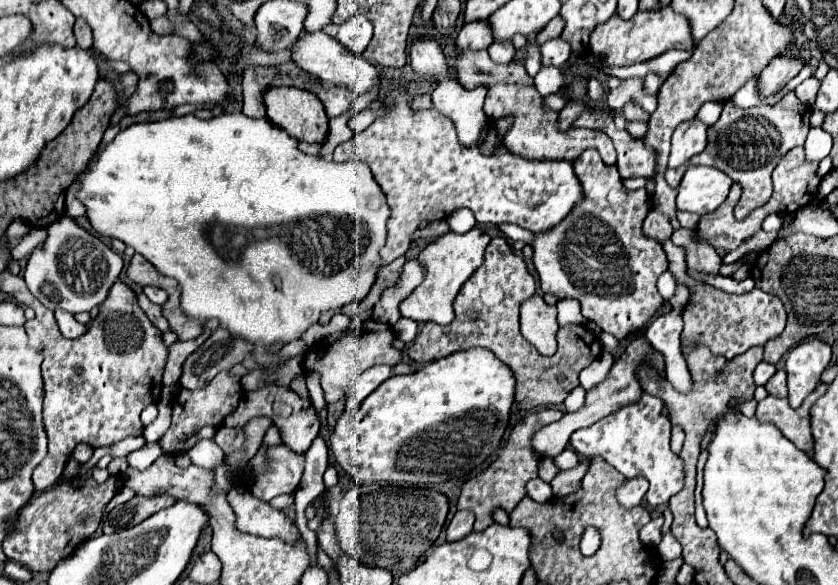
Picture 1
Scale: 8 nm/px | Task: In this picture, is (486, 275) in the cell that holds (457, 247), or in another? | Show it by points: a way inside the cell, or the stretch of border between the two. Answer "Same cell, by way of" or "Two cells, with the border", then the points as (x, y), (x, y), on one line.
Two cells, with the border (455, 300), (462, 285), (465, 285), (466, 281), (469, 281), (470, 277), (473, 277), (473, 274), (484, 264), (485, 250), (490, 244), (491, 239)

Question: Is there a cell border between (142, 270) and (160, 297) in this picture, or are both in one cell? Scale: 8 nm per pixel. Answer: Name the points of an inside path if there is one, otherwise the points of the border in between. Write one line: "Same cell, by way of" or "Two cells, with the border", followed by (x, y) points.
Two cells, with the border (144, 288), (145, 286), (151, 285), (152, 287), (159, 287), (160, 289), (165, 289), (167, 292), (169, 292)

